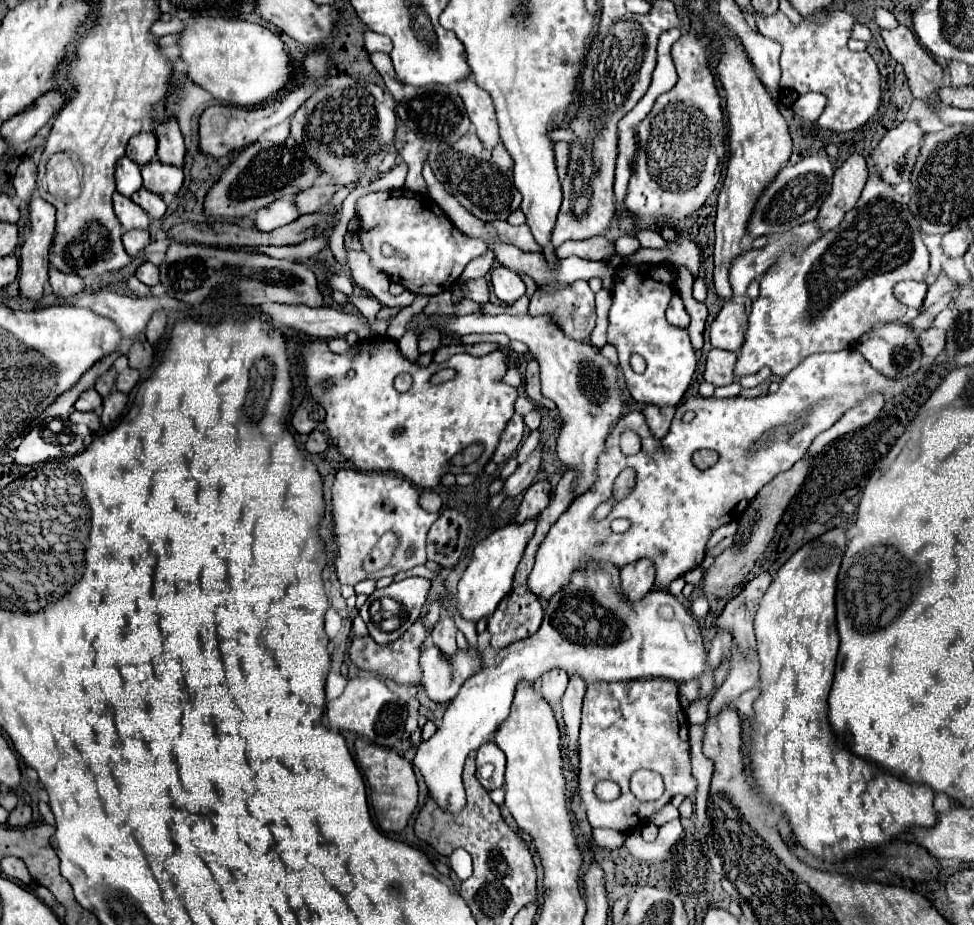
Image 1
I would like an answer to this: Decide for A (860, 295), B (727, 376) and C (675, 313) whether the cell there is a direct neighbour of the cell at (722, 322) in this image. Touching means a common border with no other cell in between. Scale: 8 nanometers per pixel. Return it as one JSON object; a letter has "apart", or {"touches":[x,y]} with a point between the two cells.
{"A":{"touches":[742,342]},"B":{"touches":[724,349]},"C":"apart"}

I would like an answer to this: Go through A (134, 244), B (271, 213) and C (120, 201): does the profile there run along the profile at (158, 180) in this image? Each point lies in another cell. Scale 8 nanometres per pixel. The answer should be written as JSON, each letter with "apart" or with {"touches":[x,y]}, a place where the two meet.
{"A":"apart","B":"apart","C":"apart"}

